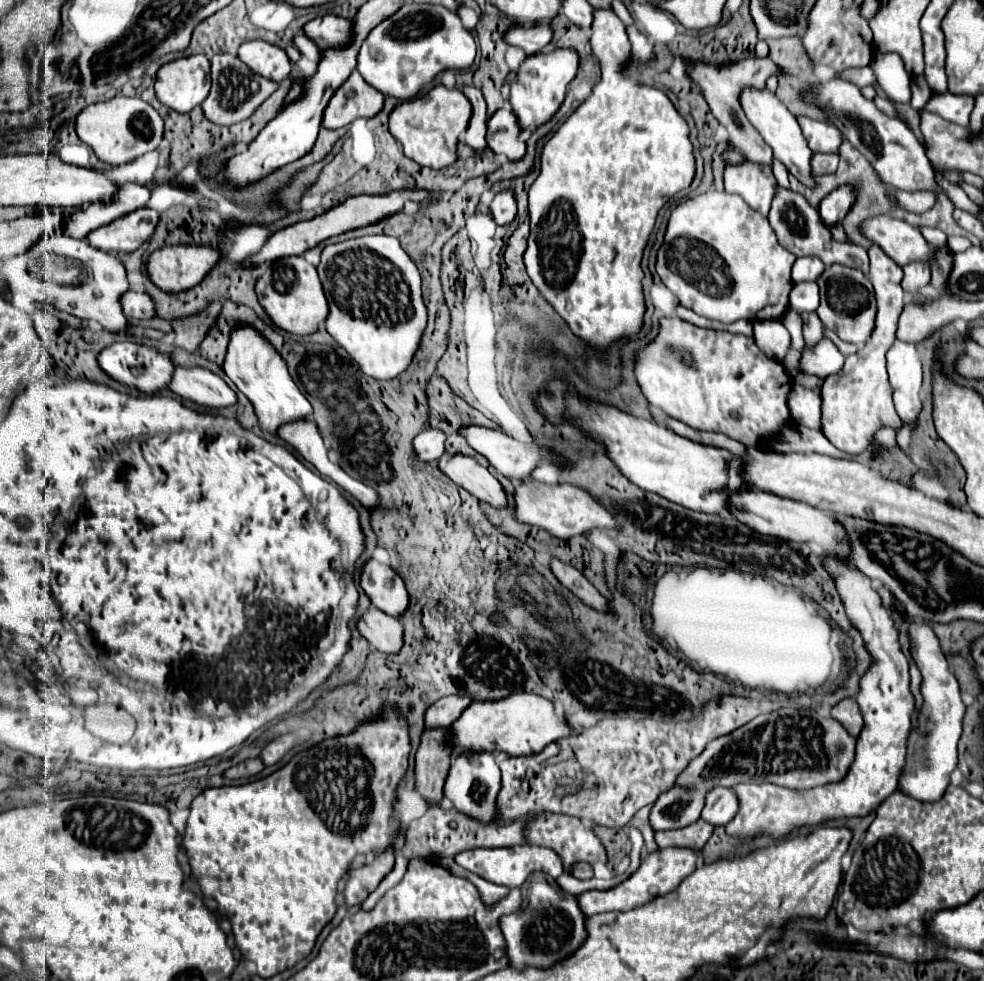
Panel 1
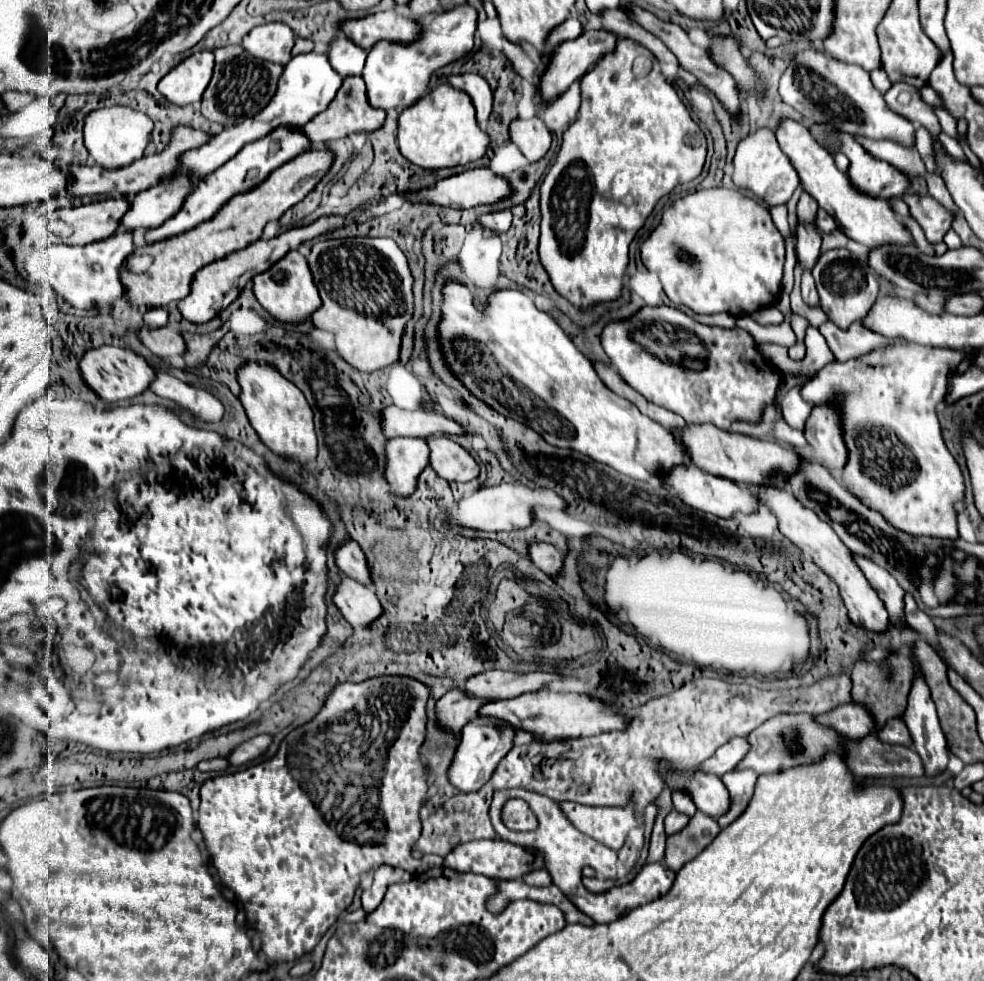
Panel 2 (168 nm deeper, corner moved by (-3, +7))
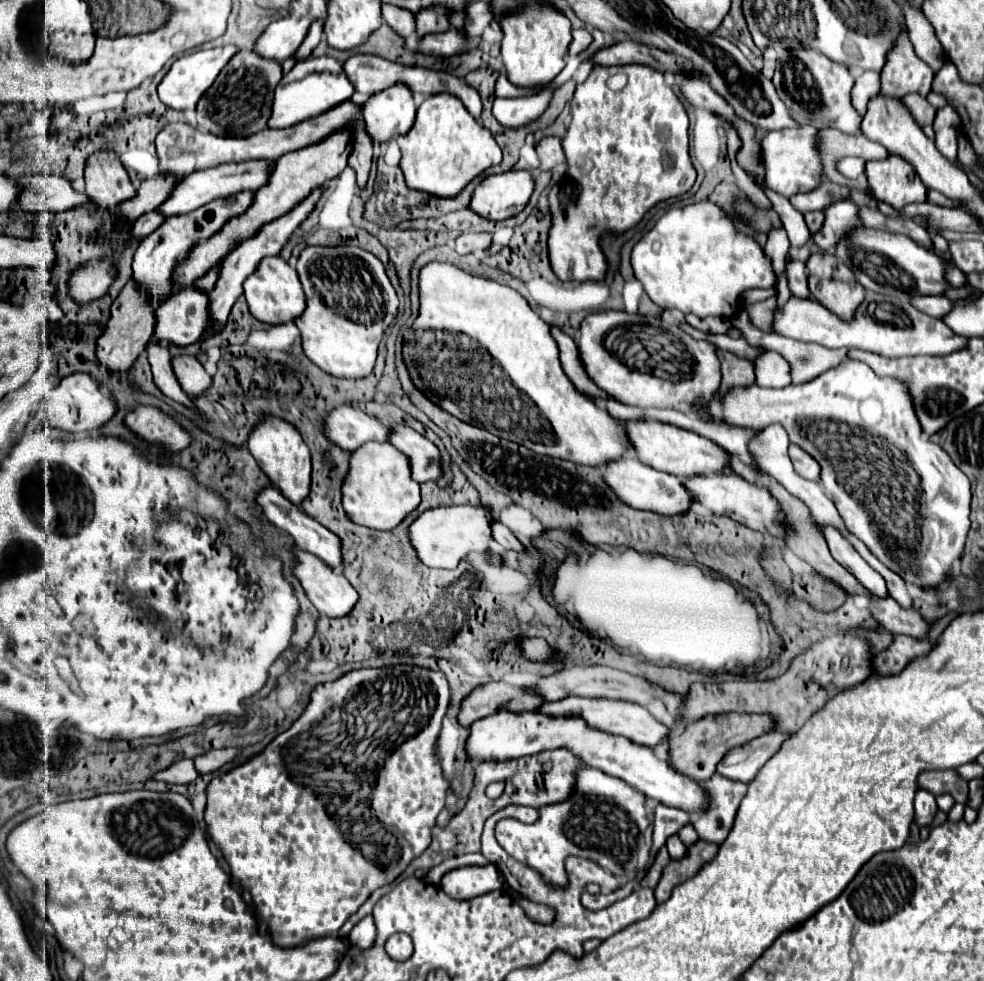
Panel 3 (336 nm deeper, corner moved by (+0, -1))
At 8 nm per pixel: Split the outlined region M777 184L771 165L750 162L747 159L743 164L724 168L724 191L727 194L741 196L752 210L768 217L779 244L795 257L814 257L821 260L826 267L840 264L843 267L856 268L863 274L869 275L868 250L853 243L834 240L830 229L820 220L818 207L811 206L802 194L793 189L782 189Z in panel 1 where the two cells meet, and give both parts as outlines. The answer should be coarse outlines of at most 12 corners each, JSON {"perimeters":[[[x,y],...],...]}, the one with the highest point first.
{"perimeters":[[[771,165],[724,168],[724,191],[766,217],[777,184]],[[776,185],[768,219],[779,244],[869,275],[868,250],[834,240],[818,207]]]}

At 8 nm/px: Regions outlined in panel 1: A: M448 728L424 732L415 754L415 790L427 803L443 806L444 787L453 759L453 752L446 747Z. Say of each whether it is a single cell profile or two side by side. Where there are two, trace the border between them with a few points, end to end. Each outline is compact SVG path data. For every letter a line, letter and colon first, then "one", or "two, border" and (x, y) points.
A: one

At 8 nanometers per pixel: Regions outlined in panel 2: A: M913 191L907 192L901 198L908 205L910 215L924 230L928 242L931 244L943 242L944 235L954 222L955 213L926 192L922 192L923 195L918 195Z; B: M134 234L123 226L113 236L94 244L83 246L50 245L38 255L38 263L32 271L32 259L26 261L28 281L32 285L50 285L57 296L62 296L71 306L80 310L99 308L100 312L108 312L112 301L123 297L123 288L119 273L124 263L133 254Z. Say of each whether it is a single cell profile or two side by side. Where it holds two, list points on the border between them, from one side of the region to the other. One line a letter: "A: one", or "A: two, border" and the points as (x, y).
A: one
B: one

